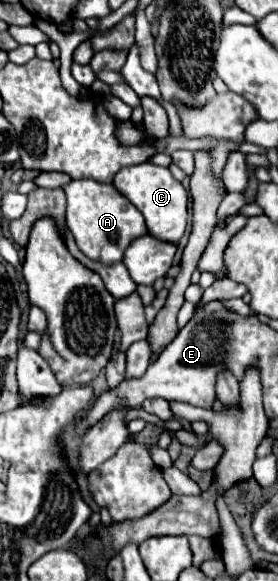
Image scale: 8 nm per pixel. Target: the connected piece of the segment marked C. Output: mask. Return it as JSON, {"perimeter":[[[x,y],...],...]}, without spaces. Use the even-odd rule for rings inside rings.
{"perimeter":[[[150,161],[122,167],[114,177],[114,187],[130,199],[130,203],[144,215],[148,233],[154,235],[160,241],[178,243],[178,239],[184,235],[186,219],[188,219],[188,191],[182,187],[180,181],[176,181],[166,167],[158,167]]]}

